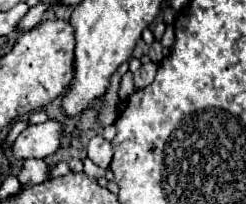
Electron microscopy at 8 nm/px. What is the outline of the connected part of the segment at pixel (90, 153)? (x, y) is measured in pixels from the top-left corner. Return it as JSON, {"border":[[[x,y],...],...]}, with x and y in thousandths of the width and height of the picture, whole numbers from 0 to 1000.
{"border":[[[386,662],[370,691],[362,691],[362,721],[354,721],[354,770],[411,828],[435,828],[451,779],[459,779],[459,730],[451,730],[451,701],[435,681],[419,681],[411,662]]]}

